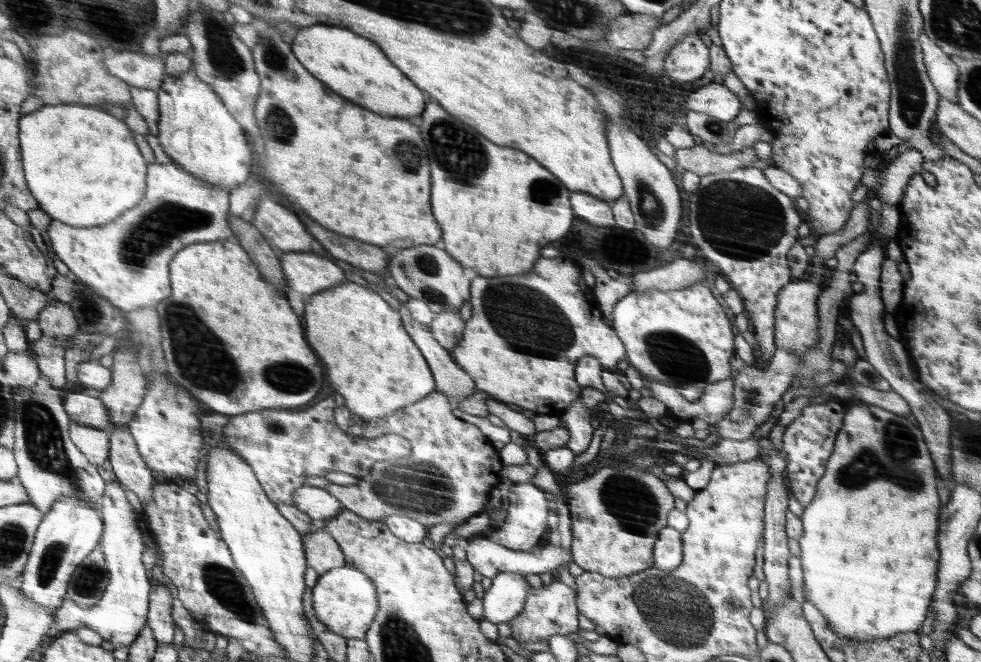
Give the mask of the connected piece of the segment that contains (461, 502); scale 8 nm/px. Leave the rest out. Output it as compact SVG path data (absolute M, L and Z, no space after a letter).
M437 390L422 401L376 422L356 417L346 406L340 408L336 423L350 436L370 440L394 433L409 440L411 453L404 458L374 463L370 474L360 478L354 486L331 483L325 487L326 492L339 499L344 509L358 513L366 520L382 521L391 514L399 514L417 520L427 528L442 522L462 526L468 518L484 510L488 502L486 492L500 482L500 478L490 472L502 472L502 462L486 436L474 424L452 414L451 408L449 398Z

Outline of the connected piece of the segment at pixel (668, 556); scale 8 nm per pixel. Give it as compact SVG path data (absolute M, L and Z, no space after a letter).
M666 526L655 543L653 566L668 572L674 570L683 559L682 543L681 532Z

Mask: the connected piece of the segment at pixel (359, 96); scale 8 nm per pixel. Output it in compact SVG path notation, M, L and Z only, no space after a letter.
M316 24L314 28L298 29L291 43L291 51L304 68L318 76L318 80L340 96L354 100L354 104L362 104L364 108L370 108L382 116L398 118L418 116L424 112L426 102L422 90L416 88L396 66L392 66L382 50L368 38L348 32L346 28Z

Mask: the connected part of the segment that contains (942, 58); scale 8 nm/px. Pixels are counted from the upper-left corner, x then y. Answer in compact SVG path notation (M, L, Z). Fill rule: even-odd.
M926 35L921 36L921 48L925 49L926 68L929 68L930 80L938 89L942 98L957 104L959 68L952 59L940 50Z

